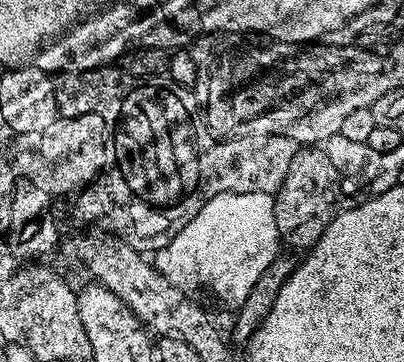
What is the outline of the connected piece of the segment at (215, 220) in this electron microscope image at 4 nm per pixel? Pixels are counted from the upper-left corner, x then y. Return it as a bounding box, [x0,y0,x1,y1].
[153,192,280,306]

